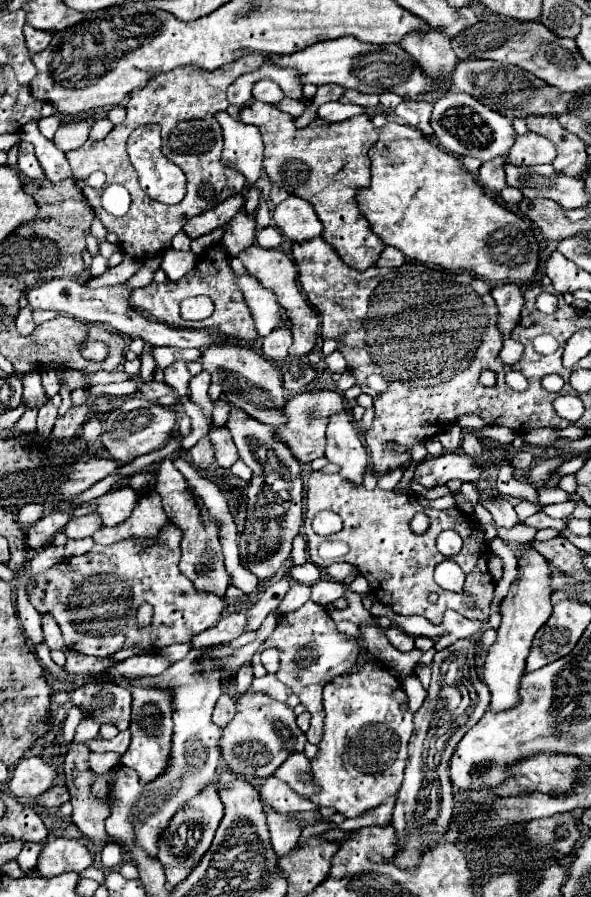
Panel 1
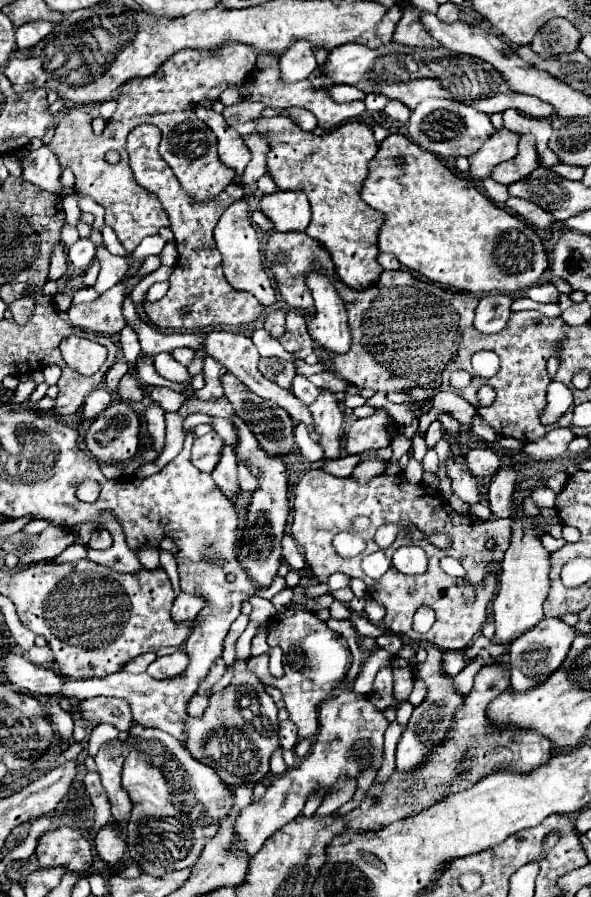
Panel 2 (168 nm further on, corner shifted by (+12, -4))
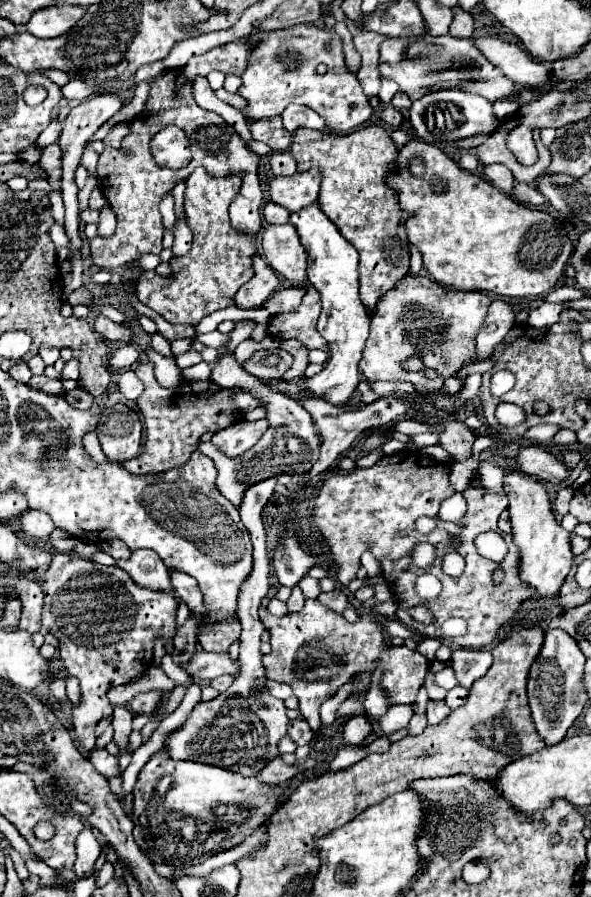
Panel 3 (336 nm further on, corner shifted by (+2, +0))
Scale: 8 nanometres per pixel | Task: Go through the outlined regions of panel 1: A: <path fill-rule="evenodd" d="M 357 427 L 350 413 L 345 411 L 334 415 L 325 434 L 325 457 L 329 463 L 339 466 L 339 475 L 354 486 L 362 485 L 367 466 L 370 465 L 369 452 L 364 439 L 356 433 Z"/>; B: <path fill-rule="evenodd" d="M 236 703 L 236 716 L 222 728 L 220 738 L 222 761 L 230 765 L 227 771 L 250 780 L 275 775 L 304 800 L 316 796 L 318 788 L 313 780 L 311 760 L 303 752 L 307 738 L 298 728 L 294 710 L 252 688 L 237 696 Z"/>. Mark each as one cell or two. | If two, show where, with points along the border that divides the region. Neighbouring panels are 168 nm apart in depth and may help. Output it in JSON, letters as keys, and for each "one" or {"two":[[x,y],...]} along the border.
{"A":"one","B":{"two":[[302,752],[294,752],[274,774]]}}

